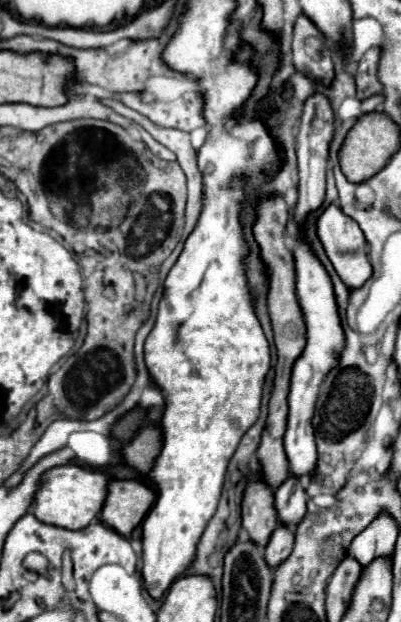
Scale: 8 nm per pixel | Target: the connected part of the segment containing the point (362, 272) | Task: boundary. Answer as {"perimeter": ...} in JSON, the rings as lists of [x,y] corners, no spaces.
{"perimeter":[[[331,203],[317,217],[317,237],[323,243],[323,249],[329,257],[329,261],[333,263],[337,275],[343,279],[343,283],[349,289],[361,287],[371,277],[371,265],[369,265],[369,259],[367,259],[367,253],[365,253],[365,237],[363,237],[359,225],[351,217],[347,217],[345,213],[341,213],[339,205]]]}

